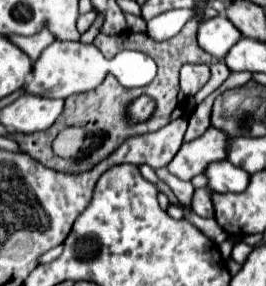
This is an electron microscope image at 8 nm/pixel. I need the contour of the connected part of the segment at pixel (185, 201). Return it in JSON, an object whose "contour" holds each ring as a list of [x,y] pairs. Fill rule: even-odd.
{"contour":[[[166,167],[157,169],[157,176],[162,179],[173,191],[185,209],[191,211],[191,200],[194,193],[194,186],[189,181],[182,181],[168,172]]]}

